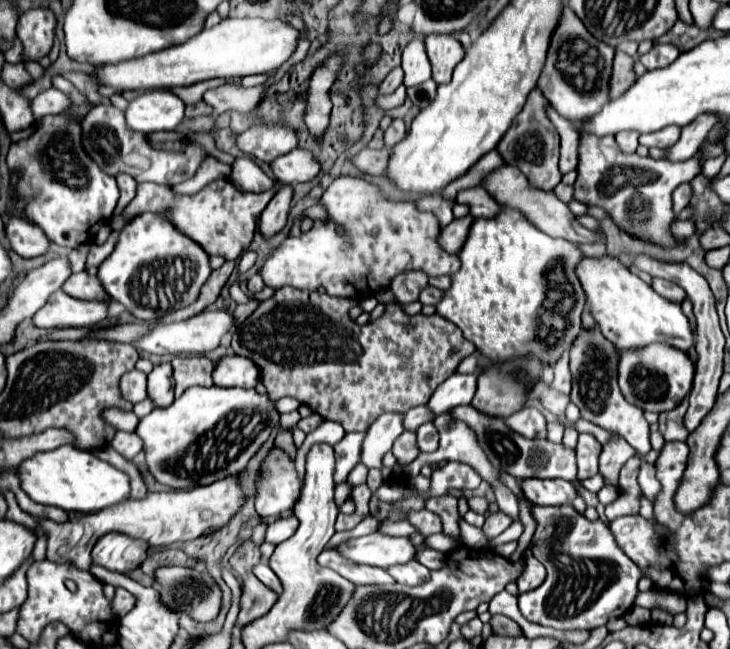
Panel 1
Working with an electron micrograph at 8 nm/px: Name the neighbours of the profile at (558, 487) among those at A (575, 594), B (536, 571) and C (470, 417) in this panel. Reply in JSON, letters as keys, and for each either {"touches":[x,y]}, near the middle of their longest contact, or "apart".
{"A":{"touches":[552,505]},"B":"apart","C":{"touches":[548,478]}}

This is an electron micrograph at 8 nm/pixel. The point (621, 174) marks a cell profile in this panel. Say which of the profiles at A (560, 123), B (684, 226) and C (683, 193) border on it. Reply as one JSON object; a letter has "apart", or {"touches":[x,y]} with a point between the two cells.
{"A":{"touches":[578,152]},"B":{"touches":[670,230]},"C":{"touches":[671,201]}}

